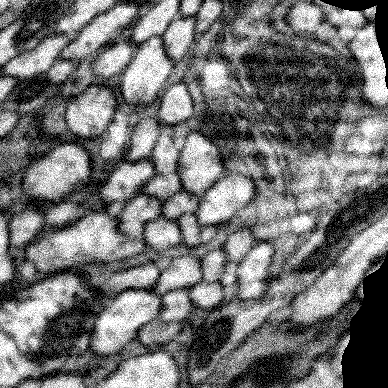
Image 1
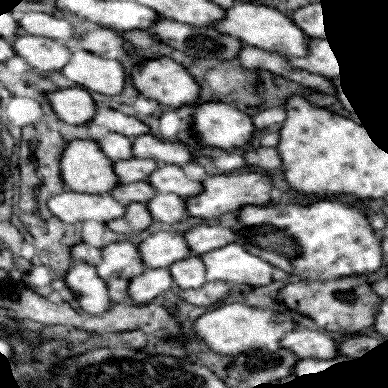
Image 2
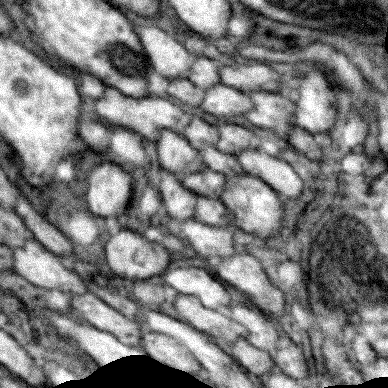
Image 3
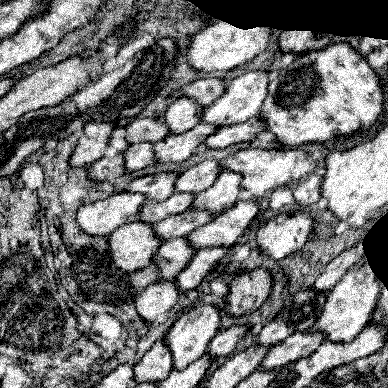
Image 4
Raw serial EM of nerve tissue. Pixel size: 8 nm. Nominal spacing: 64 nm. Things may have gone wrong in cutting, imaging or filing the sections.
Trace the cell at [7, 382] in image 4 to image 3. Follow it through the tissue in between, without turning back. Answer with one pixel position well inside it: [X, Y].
[366, 354]

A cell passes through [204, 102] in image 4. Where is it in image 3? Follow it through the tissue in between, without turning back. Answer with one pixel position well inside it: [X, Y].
[202, 49]

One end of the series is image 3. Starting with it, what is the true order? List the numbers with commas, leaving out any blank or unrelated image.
3, 2, 1, 4

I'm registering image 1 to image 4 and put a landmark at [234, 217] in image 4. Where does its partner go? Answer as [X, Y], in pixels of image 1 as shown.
[113, 194]

